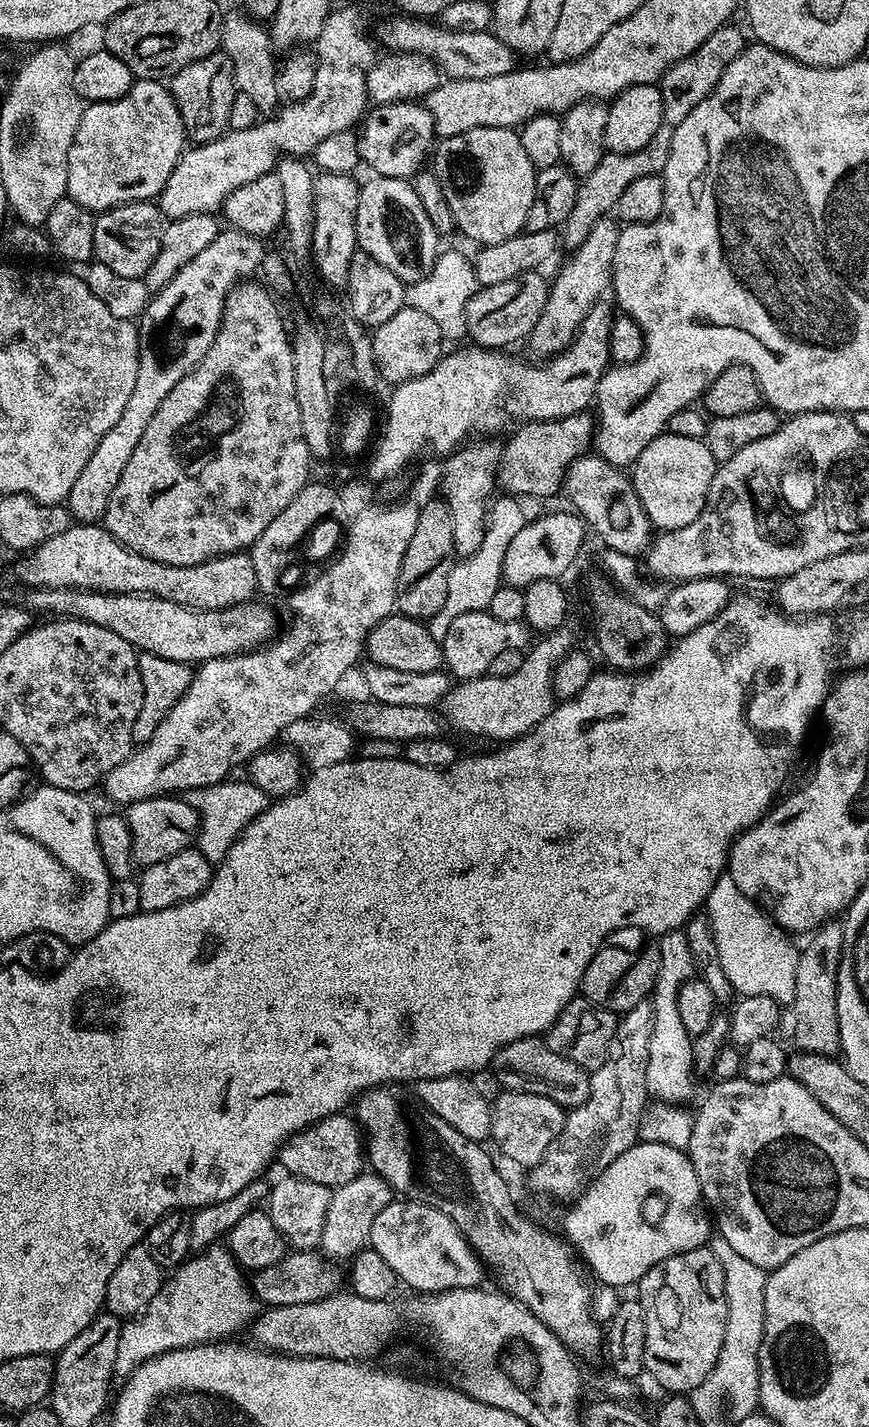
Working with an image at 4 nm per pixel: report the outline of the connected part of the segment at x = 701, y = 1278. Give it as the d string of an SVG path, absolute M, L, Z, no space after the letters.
M711 1247L695 1248L694 1250L686 1250L686 1254L674 1254L670 1258L666 1258L662 1262L658 1262L650 1270L646 1270L646 1274L638 1282L638 1299L644 1311L645 1320L645 1350L644 1350L644 1366L643 1371L652 1375L668 1394L691 1394L699 1384L708 1377L714 1370L714 1366L718 1362L718 1354L722 1350L722 1338L726 1338L726 1286L724 1285L724 1275L722 1274L722 1266L718 1262L718 1258L712 1253Z

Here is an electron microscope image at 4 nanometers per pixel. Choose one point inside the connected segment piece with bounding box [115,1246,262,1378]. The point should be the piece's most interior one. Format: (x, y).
(207, 1301)

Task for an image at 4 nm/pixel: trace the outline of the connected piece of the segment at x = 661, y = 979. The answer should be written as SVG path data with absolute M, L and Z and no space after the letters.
M684 930L663 933L659 937L662 966L658 966L656 987L650 997L653 1007L654 1026L650 1030L650 1054L646 1062L646 1082L648 1091L657 1101L666 1104L683 1105L692 1096L692 1042L694 1037L682 1026L678 1014L678 994L682 986L693 979L698 964L692 957L690 942Z

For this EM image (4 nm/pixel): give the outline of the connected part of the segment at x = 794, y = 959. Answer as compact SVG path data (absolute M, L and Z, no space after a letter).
M725 874L714 882L706 901L706 917L716 941L717 955L732 958L730 977L735 993L741 997L764 995L781 1006L790 1006L797 986L799 949L756 901L738 890L734 878Z

